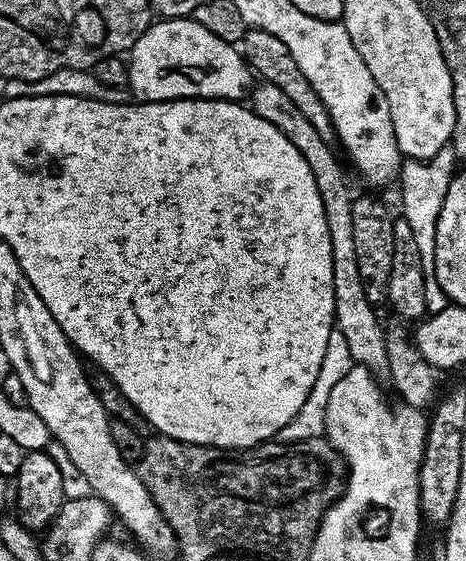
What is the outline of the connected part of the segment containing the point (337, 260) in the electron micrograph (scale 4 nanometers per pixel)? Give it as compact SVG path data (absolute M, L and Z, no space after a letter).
M267 82L257 83L250 92L250 107L258 114L258 118L266 118L266 122L278 126L278 130L282 130L282 134L286 134L286 138L290 138L290 142L298 146L302 158L310 162L314 182L318 185L318 195L322 198L322 210L326 210L326 227L330 230L330 250L334 262L335 331L340 332L342 338L346 338L346 346L350 346L350 354L355 363L369 368L377 378L387 377L388 355L384 341L386 328L385 325L380 325L380 320L376 317L377 309L367 300L361 275L358 274L351 213L354 192L348 189L348 176L340 165L341 157L332 153L333 145L326 143L322 134L318 134L318 130L310 126L310 118L306 118L306 114L302 114L302 110L298 110L298 106L290 102L289 96L283 90L278 90L278 86Z

